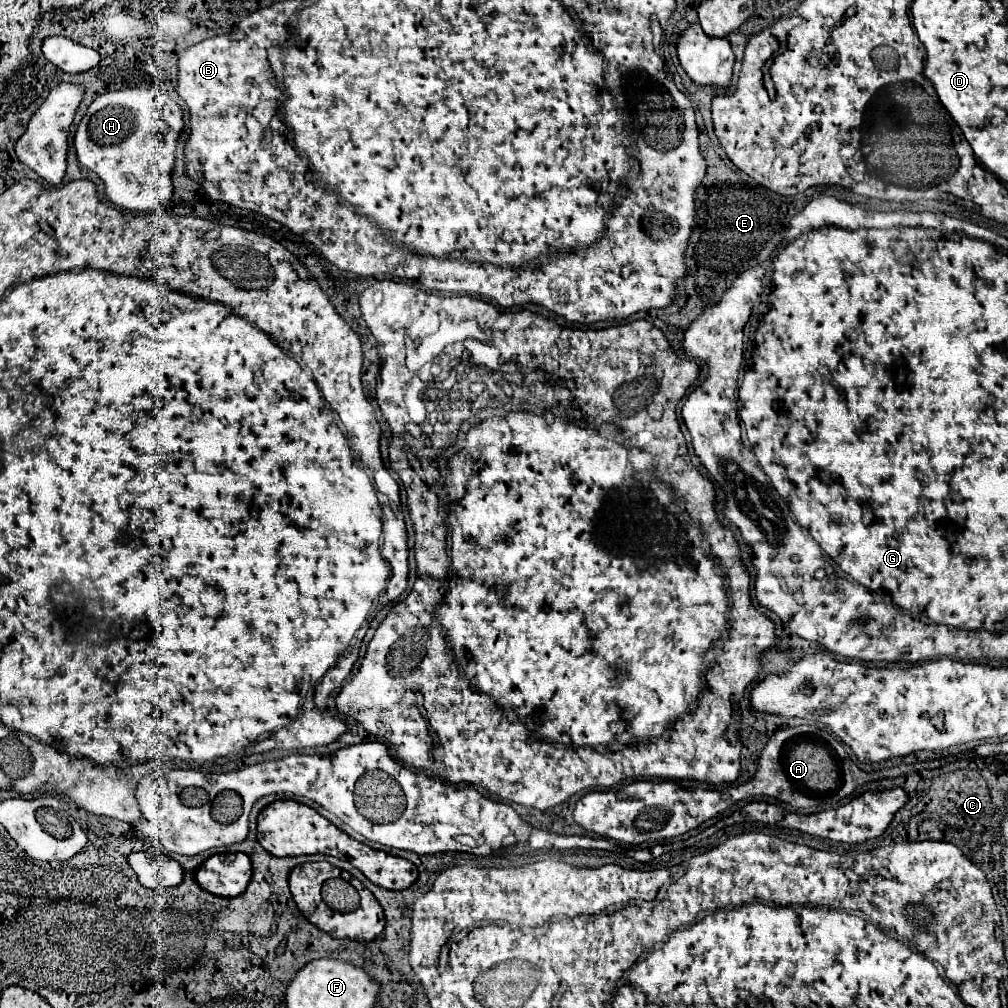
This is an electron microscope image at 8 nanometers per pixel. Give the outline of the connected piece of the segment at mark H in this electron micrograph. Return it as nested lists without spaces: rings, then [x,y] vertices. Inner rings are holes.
[[[123,89],[99,95],[87,109],[75,133],[75,151],[83,167],[91,169],[105,183],[105,193],[111,203],[129,211],[155,211],[169,203],[173,195],[171,167],[175,161],[177,137],[183,129],[181,107],[157,89]]]

